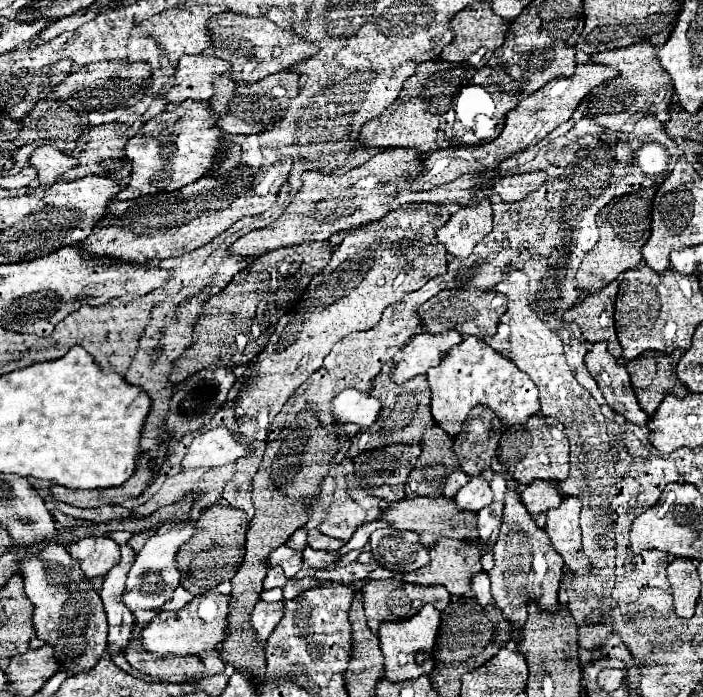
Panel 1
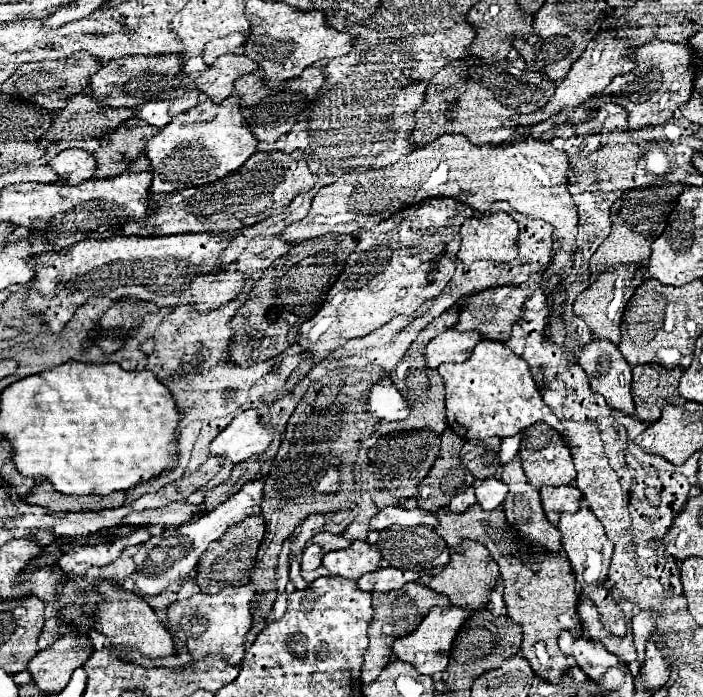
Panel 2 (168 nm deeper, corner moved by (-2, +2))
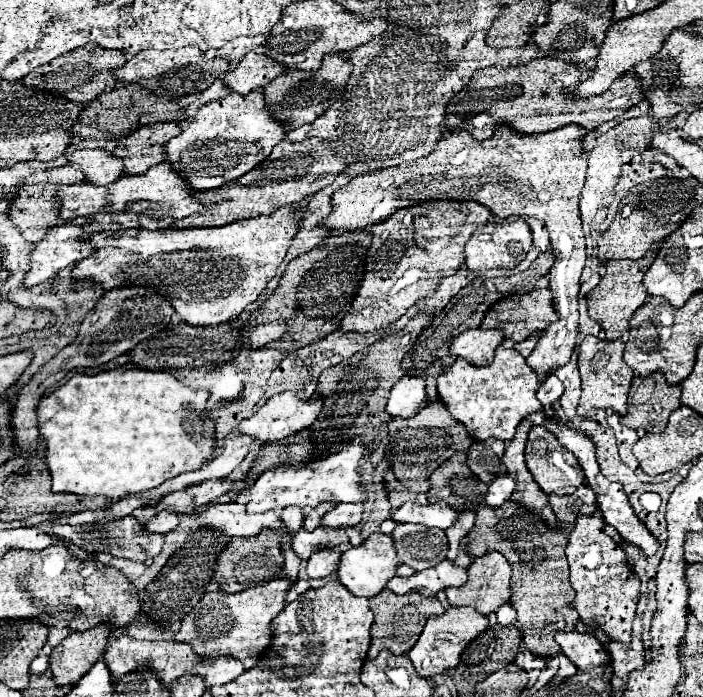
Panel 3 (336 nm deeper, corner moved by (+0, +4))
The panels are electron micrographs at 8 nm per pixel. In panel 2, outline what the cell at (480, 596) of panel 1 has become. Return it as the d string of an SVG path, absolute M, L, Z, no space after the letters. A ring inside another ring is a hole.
M495 588L495 590L491 590L491 600L489 600L487 608L489 608L495 616L505 614L505 610L503 610L503 588Z

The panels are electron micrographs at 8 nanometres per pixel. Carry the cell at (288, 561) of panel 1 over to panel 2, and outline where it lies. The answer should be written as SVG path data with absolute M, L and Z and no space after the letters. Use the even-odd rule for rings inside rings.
M307 546L303 550L303 556L301 556L301 570L315 570L321 566L321 558L323 558L323 548L321 546Z

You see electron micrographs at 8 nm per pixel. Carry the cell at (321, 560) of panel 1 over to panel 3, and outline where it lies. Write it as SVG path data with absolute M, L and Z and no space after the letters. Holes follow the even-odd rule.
M375 532L371 534L361 546L357 548L349 548L347 552L343 552L341 556L341 564L337 570L337 576L341 580L341 584L355 596L365 596L365 598L373 598L377 594L381 594L387 586L387 582L391 578L397 576L397 566L401 566L403 562L397 558L395 552L395 542L391 536L383 534L383 532Z

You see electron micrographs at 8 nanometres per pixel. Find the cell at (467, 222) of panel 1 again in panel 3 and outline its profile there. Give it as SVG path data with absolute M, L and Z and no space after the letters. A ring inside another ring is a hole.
M525 220L505 222L505 224L487 224L485 228L477 230L465 246L467 268L473 272L489 270L489 268L515 268L521 260L525 260L531 248L531 228Z

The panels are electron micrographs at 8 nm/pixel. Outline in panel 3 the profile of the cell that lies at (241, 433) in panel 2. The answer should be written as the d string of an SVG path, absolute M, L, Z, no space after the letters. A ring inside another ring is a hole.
M297 392L273 396L259 412L239 424L241 434L249 434L259 442L277 442L303 428L309 428L323 408L323 400L303 400Z

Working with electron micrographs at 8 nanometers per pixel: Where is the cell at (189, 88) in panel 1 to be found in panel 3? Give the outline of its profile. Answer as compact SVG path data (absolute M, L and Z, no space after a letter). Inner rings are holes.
M249 52L235 70L227 72L225 84L235 92L247 94L255 88L263 88L265 84L269 84L273 78L281 76L283 72L285 68L277 60L265 54Z

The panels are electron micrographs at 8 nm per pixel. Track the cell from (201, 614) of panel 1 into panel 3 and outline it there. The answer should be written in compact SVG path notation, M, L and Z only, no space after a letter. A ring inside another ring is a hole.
M287 578L271 580L237 594L227 594L223 590L207 592L197 608L189 616L185 616L181 630L173 636L173 640L193 646L193 652L201 658L231 656L235 660L241 660L249 670L253 668L253 664L257 664L257 660L265 654L263 650L267 650L271 644L271 622L287 606L287 592Z

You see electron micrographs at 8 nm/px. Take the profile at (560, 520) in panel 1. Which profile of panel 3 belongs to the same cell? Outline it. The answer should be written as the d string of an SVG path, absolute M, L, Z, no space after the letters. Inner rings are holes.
M579 516L569 544L565 548L571 566L571 584L575 588L573 608L585 626L601 630L615 642L631 642L631 626L637 614L637 600L641 596L641 582L627 564L625 550L605 530L605 522L597 516Z

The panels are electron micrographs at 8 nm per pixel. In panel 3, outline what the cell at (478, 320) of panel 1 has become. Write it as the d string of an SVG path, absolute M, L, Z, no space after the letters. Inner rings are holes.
M535 288L529 294L509 296L493 304L481 328L499 328L513 342L523 342L543 332L557 320L553 312L553 294L549 288Z

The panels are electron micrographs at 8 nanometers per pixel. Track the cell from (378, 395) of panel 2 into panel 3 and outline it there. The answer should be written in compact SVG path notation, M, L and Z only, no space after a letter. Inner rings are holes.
M405 376L393 386L393 390L389 394L389 402L387 402L387 412L391 416L411 418L425 404L427 404L425 380L415 378L415 376Z

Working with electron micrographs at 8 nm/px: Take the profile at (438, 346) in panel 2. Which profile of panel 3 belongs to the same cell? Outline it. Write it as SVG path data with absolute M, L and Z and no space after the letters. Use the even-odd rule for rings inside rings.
M475 328L457 336L451 344L451 352L455 352L455 356L465 358L473 366L487 366L493 362L495 350L497 346L501 346L503 340L505 334L499 330Z

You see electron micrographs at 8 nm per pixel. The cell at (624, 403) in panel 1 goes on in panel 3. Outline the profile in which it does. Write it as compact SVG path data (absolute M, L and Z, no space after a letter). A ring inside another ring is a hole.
M587 336L579 346L579 372L581 372L581 400L577 406L577 414L587 414L593 408L611 408L619 416L627 412L627 394L635 372L623 360L625 342L619 340L601 340L595 336Z

